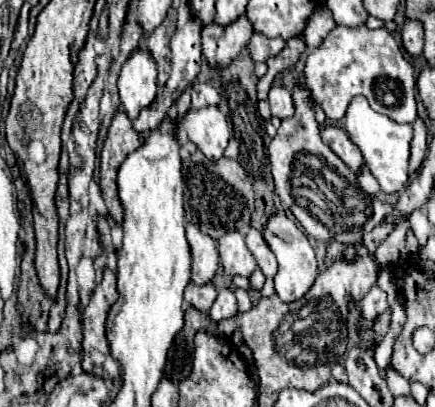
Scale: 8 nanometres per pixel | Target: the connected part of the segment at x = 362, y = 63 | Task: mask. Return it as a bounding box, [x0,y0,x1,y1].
[305,24,417,124]

